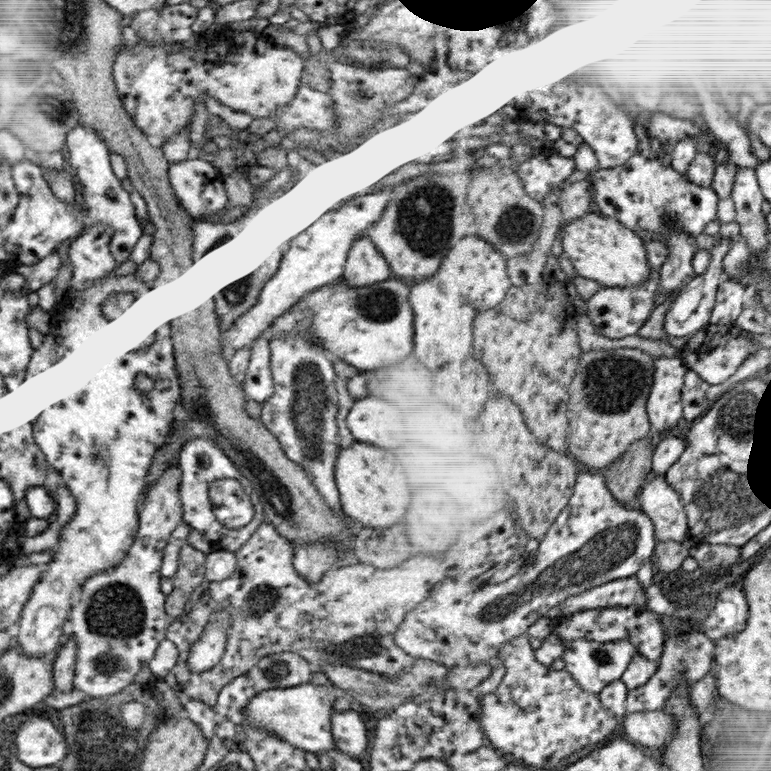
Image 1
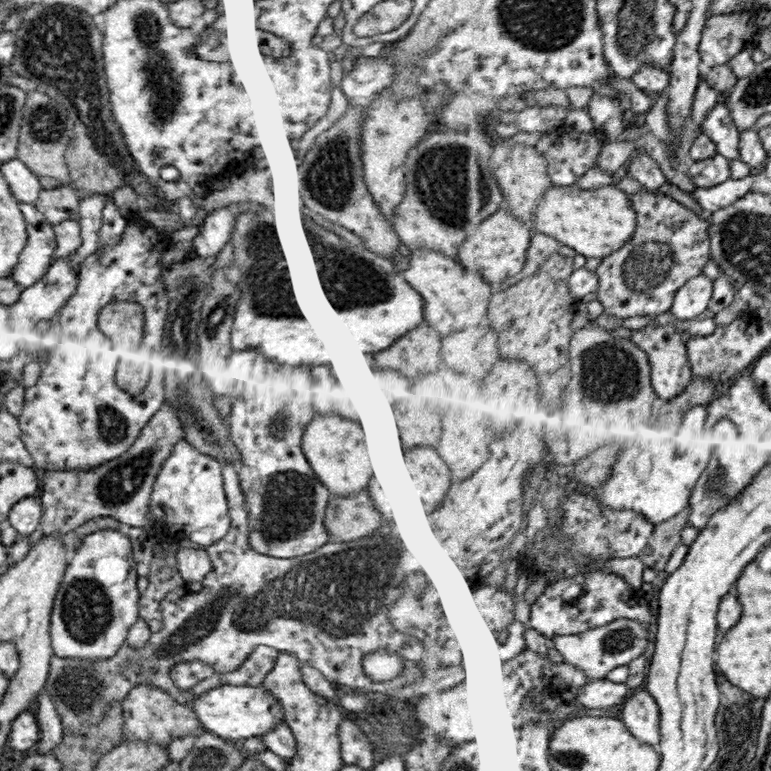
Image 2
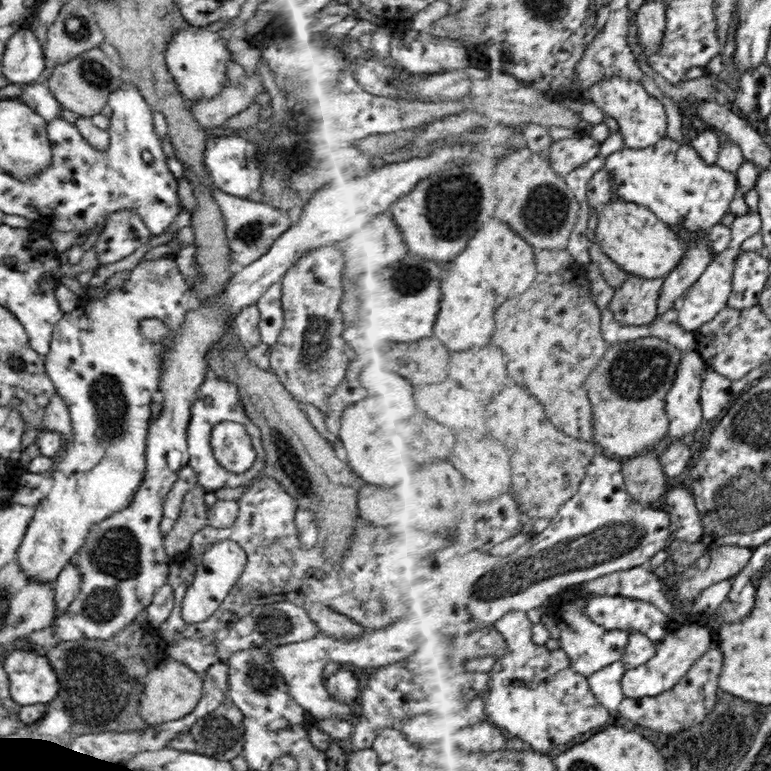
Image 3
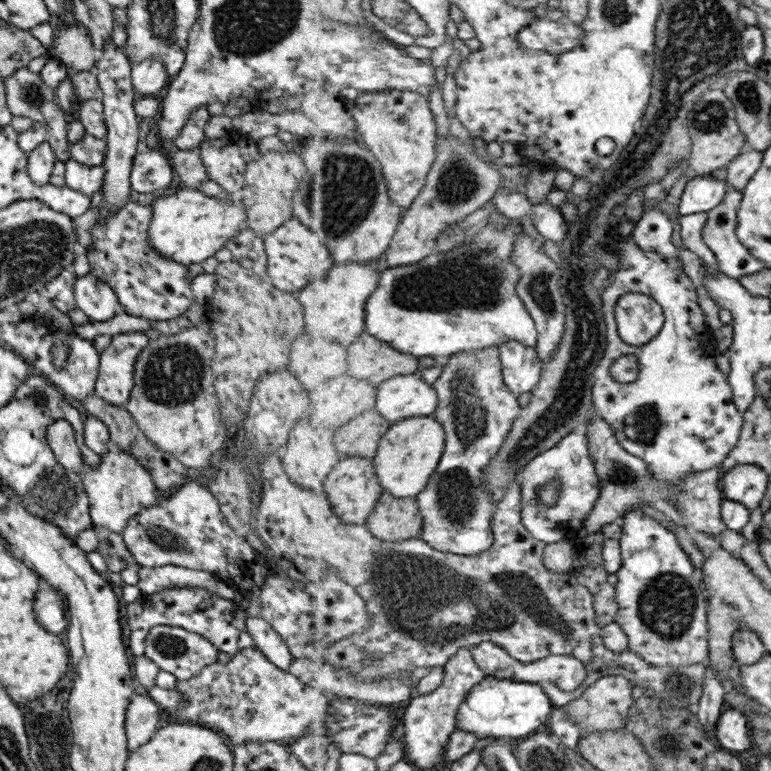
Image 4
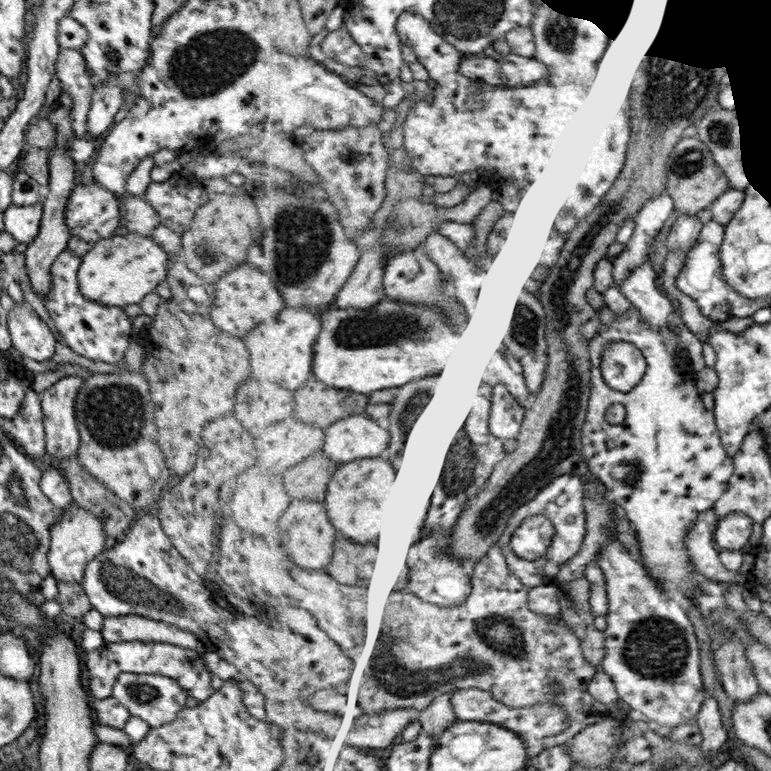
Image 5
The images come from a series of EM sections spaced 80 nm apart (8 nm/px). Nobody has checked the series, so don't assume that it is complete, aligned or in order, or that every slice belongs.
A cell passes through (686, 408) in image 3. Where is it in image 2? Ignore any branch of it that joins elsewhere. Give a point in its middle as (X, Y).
(670, 372)

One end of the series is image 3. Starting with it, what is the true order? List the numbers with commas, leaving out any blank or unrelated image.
3, 1, 5, 4, 2

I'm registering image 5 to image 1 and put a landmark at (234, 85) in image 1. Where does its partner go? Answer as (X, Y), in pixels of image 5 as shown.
(472, 138)

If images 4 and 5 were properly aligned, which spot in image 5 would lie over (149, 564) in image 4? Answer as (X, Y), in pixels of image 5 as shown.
(113, 611)

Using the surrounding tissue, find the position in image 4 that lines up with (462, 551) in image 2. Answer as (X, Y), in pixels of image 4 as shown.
(314, 555)

